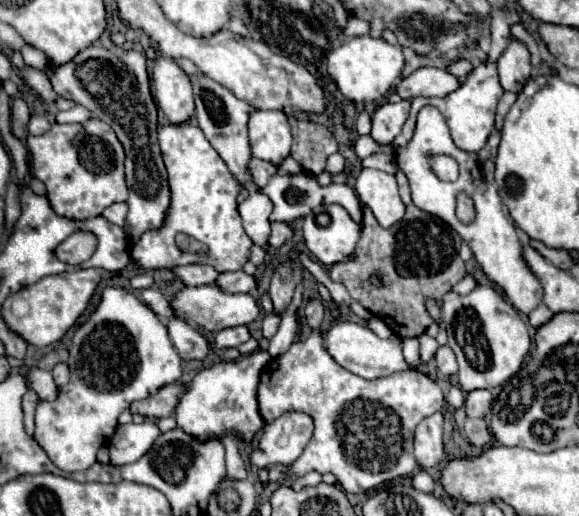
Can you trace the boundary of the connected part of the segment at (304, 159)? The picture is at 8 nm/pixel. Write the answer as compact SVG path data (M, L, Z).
M292 119L292 157L300 163L302 169L320 175L326 167L328 155L338 151L338 143L332 137L332 133L322 123L306 121L306 127L298 119Z

